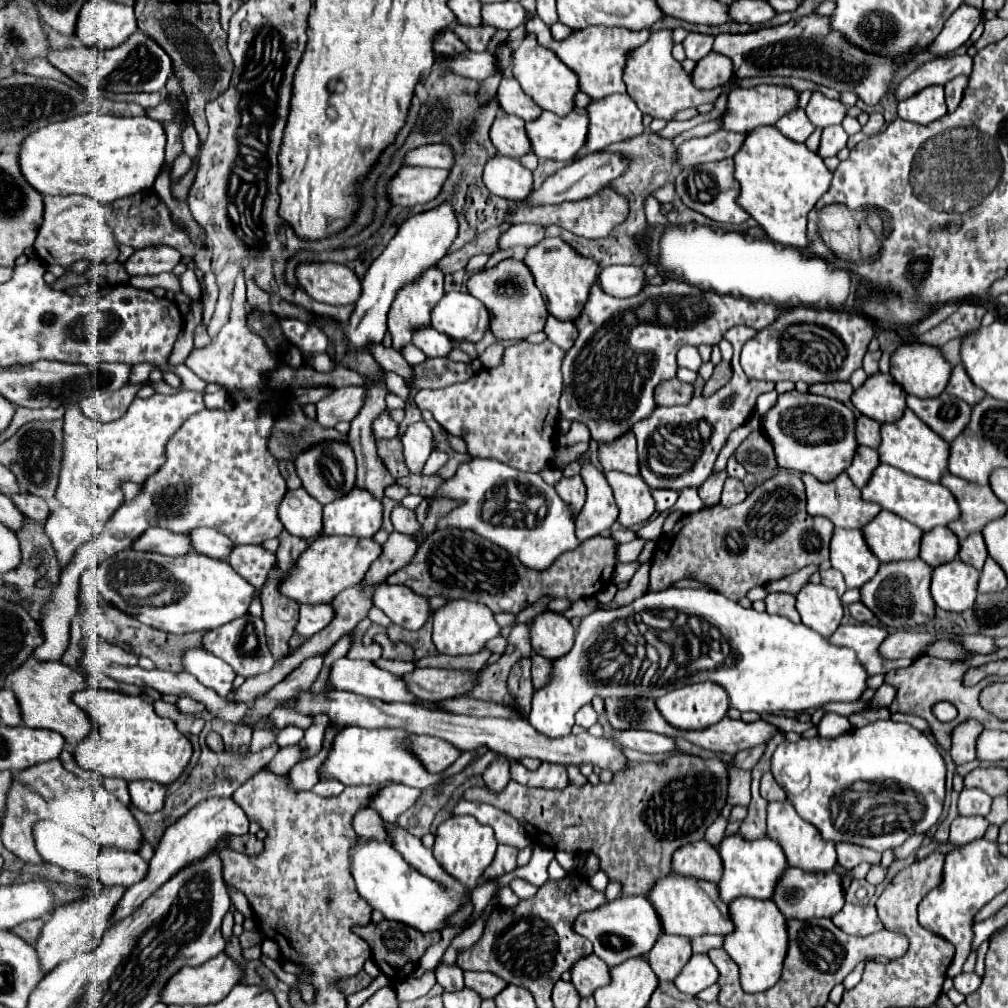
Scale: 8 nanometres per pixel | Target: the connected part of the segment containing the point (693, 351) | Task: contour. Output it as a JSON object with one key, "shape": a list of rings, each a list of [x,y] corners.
{"shape":[[[684,346],[680,352],[678,352],[678,366],[686,366],[690,370],[698,370],[702,364],[700,360],[700,354],[698,354],[698,348],[694,346]]]}

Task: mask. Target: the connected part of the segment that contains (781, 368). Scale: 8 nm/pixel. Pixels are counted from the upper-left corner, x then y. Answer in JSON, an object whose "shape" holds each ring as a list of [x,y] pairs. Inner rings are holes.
{"shape":[[[778,308],[778,318],[768,328],[756,332],[742,348],[742,368],[750,378],[780,382],[804,380],[834,382],[848,380],[862,366],[862,358],[874,336],[872,322],[864,314],[834,312],[814,308]]]}

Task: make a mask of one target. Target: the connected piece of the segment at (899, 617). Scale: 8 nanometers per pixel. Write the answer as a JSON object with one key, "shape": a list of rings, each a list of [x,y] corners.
{"shape":[[[920,558],[880,564],[876,576],[860,588],[862,602],[874,612],[880,624],[890,632],[926,624],[928,620],[934,618],[934,608],[936,608],[930,596],[930,578],[932,578],[932,566],[928,566]]]}

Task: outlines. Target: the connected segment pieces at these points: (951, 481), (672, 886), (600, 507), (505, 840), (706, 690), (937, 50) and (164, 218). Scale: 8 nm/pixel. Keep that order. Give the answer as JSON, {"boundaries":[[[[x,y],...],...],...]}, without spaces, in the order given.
{"boundaries":[[[[950,472],[940,478],[940,484],[946,486],[960,504],[960,510],[962,510],[960,518],[948,524],[948,528],[960,540],[964,540],[968,534],[976,530],[982,530],[990,520],[996,520],[1006,512],[1006,504],[994,496],[990,486],[968,484],[968,480],[960,480]]],[[[672,872],[672,874],[660,878],[650,888],[648,900],[656,908],[666,934],[694,938],[694,936],[704,936],[704,934],[726,936],[732,932],[732,920],[728,914],[728,906],[720,900],[714,882],[704,882],[704,880],[696,880],[692,876],[680,876],[680,874]]],[[[580,454],[576,460],[580,464],[580,476],[584,478],[586,486],[586,504],[576,520],[576,536],[580,542],[584,542],[602,530],[608,530],[618,518],[618,508],[614,504],[610,484],[602,472],[592,466],[588,454]]],[[[460,800],[458,806],[454,808],[454,814],[470,814],[478,822],[492,826],[492,830],[496,834],[496,840],[500,844],[514,846],[514,848],[526,848],[530,844],[526,828],[516,818],[512,818],[510,814],[494,808],[492,804],[488,806],[484,802]]],[[[714,682],[682,686],[656,700],[662,716],[680,730],[704,730],[720,722],[730,704],[728,694]]],[[[962,4],[946,20],[942,32],[938,34],[938,38],[932,42],[932,46],[928,50],[936,56],[948,56],[950,52],[960,48],[970,38],[970,34],[978,26],[978,22],[980,22],[980,10],[970,4]]],[[[144,190],[138,192],[134,196],[116,200],[110,204],[110,220],[116,242],[118,244],[126,244],[132,248],[146,248],[146,246],[170,246],[170,248],[178,248],[178,252],[184,254],[194,254],[194,244],[190,242],[190,238],[186,234],[182,234],[170,220],[168,208],[166,204],[160,200],[160,196],[154,190]]]]}

